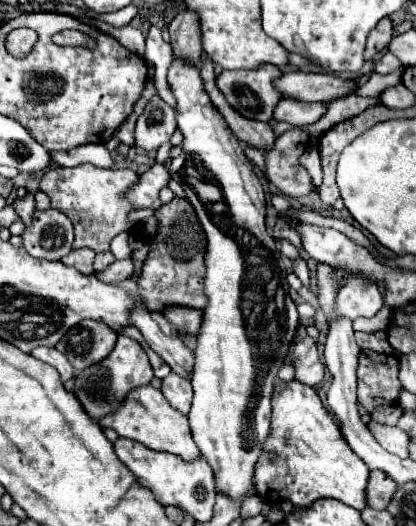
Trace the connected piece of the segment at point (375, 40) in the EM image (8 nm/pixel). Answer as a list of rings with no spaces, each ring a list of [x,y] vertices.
[[[386,16],[382,18],[376,28],[368,34],[368,44],[366,44],[366,60],[372,60],[378,52],[388,48],[388,42],[392,40],[394,28],[392,28],[392,20]]]

